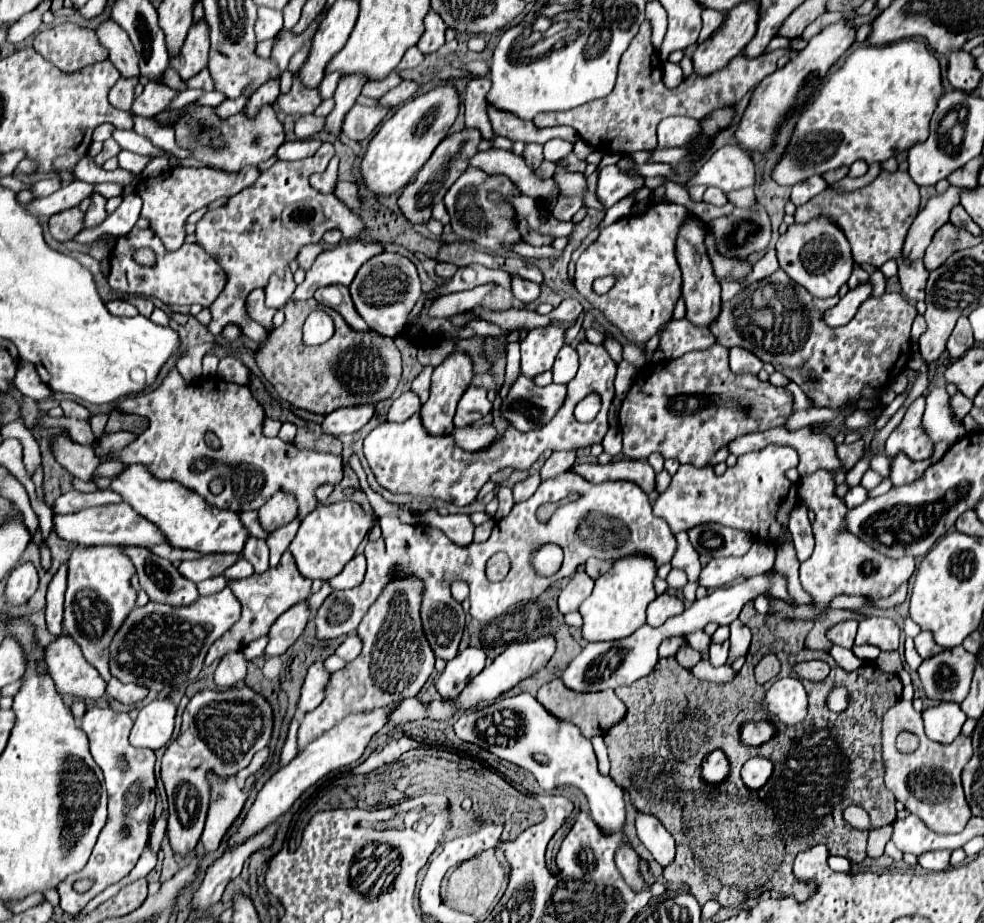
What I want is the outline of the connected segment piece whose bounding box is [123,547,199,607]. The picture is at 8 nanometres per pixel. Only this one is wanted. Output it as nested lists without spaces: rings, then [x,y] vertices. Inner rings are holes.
[[[127,547],[123,551],[135,563],[139,585],[151,601],[183,607],[195,603],[199,597],[197,587],[183,579],[167,559],[151,555],[145,547]]]

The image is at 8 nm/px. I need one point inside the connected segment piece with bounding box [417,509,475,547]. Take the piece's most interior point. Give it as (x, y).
(458, 527)

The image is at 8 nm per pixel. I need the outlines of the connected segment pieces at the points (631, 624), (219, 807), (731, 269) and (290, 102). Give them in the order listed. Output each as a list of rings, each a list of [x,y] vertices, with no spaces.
[[[631,555],[627,559],[615,561],[611,569],[595,581],[593,593],[579,607],[579,613],[583,617],[581,639],[587,643],[619,641],[633,635],[641,625],[645,625],[645,611],[657,597],[653,589],[655,577],[657,569],[653,565],[653,559]]]
[[[211,777],[215,799],[211,799],[211,811],[205,821],[205,831],[201,835],[201,843],[205,845],[205,851],[215,851],[229,827],[235,823],[239,813],[243,811],[243,805],[247,801],[247,795],[237,787],[235,779],[229,779],[227,783],[219,783],[215,777]]]
[[[711,233],[705,235],[705,243],[709,247],[709,257],[715,269],[715,275],[721,277],[733,277],[735,281],[745,277],[751,271],[751,265],[747,261],[737,261],[737,259],[723,259],[723,255],[719,255],[715,251],[715,239],[711,239]]]
[[[293,77],[293,87],[287,95],[279,95],[281,111],[286,114],[305,115],[313,113],[315,107],[321,103],[319,89],[307,89],[299,77]]]

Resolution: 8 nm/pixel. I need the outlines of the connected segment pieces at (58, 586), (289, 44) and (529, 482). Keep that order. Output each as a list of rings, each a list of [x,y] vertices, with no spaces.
[[[63,565],[47,591],[47,609],[45,609],[45,619],[47,619],[47,629],[51,635],[61,633],[61,621],[63,621],[63,593],[65,593],[65,583],[67,583],[67,567]]]
[[[321,13],[311,25],[309,25],[309,29],[303,33],[303,35],[293,35],[291,31],[287,31],[287,29],[283,29],[279,35],[277,35],[277,43],[275,43],[275,47],[273,47],[273,53],[271,53],[271,59],[275,59],[275,63],[279,63],[279,69],[287,69],[287,63],[289,63],[289,59],[293,57],[293,53],[303,45],[303,41],[305,39],[309,39],[311,35],[313,35],[313,31],[319,27],[319,23],[321,23],[321,19],[325,17],[325,13]]]
[[[539,473],[531,475],[526,480],[517,483],[512,489],[515,503],[529,499],[534,494],[540,483],[541,477]]]

